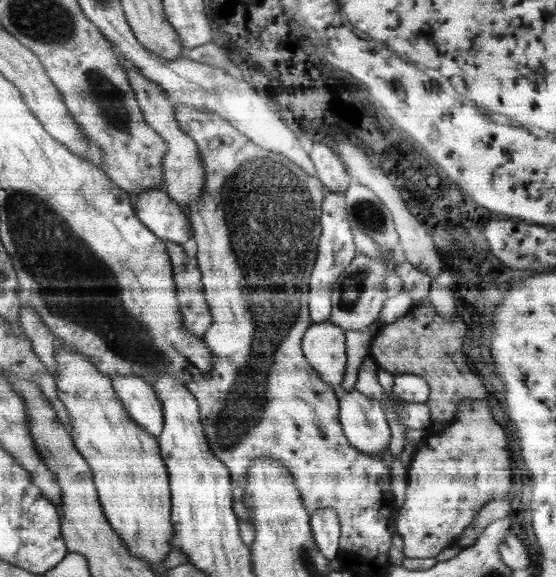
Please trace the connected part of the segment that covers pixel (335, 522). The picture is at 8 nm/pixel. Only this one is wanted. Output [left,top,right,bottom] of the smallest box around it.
[309,508,341,561]

